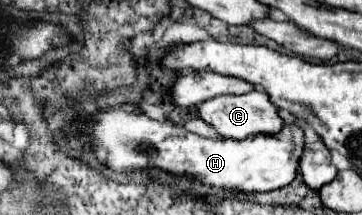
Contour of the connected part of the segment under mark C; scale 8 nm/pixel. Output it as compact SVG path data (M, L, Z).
M250 91L244 95L218 95L200 103L196 107L196 113L202 121L214 127L224 139L236 139L236 141L242 141L250 135L276 135L284 127L276 107L272 105L270 97L264 91Z

